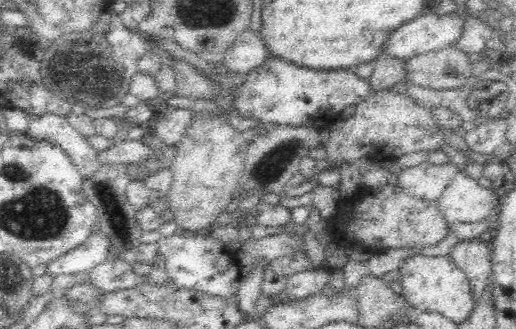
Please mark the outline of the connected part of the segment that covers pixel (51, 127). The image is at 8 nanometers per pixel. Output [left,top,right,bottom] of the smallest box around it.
[26,114,101,181]

